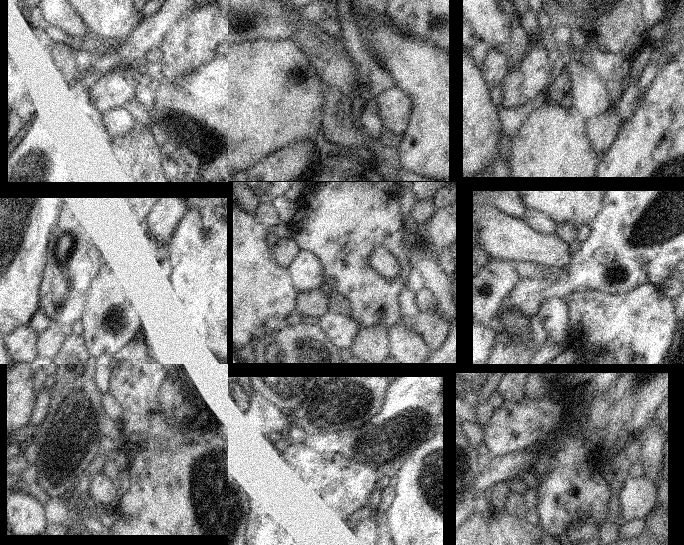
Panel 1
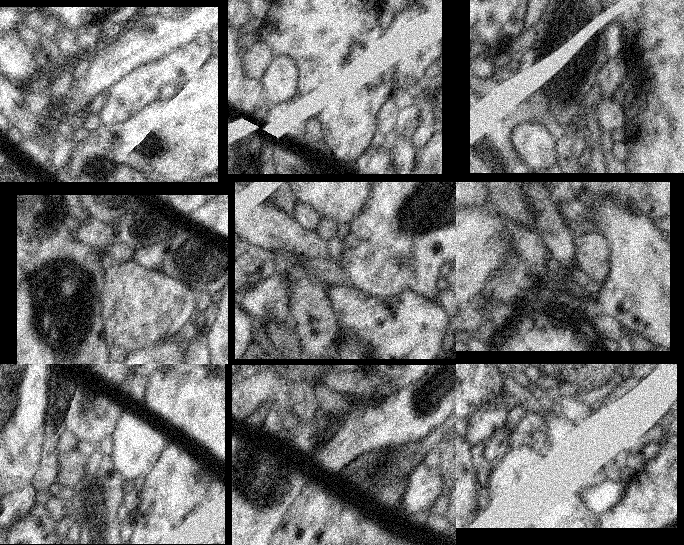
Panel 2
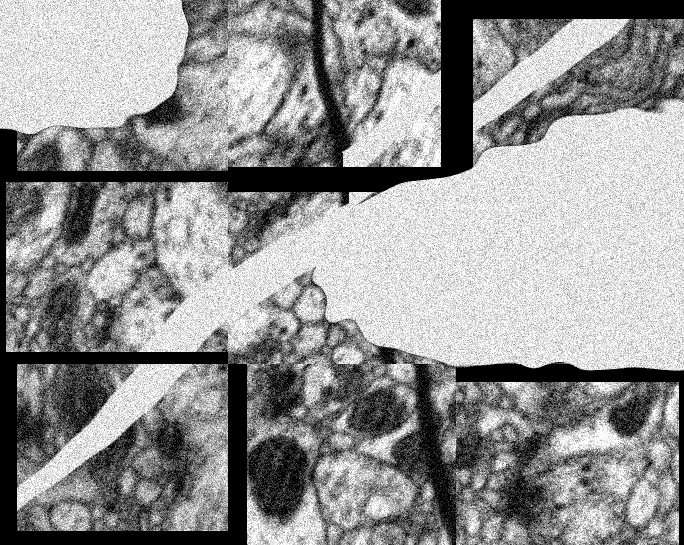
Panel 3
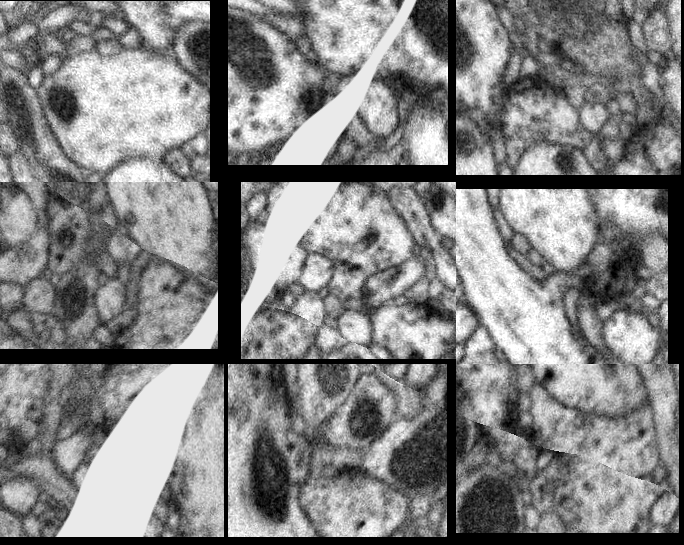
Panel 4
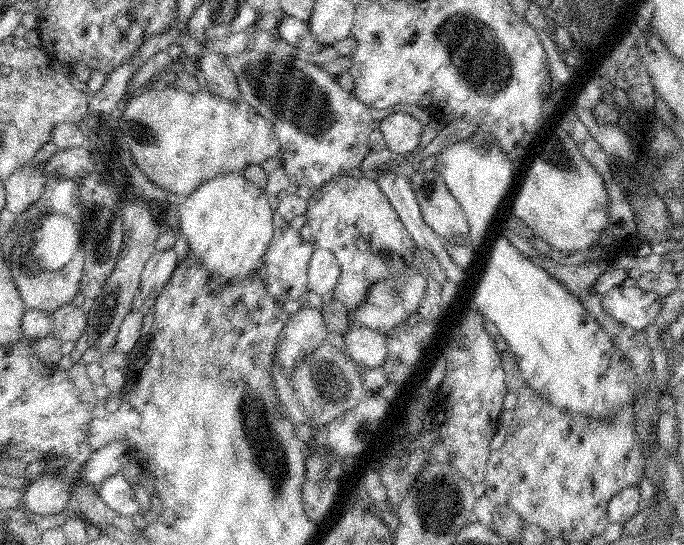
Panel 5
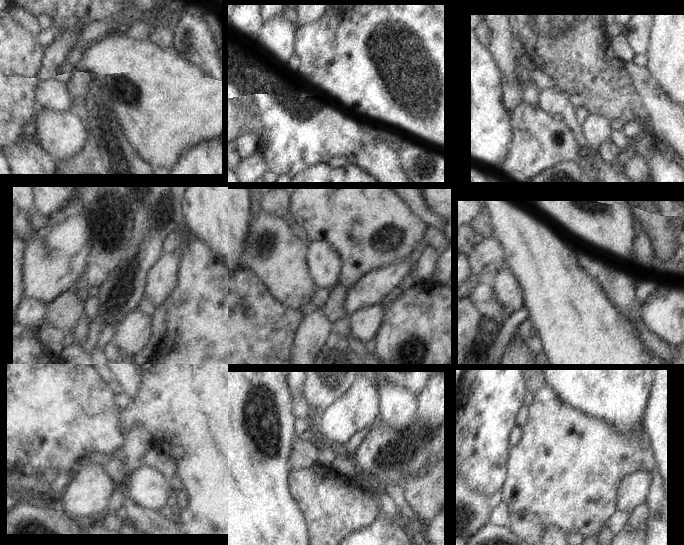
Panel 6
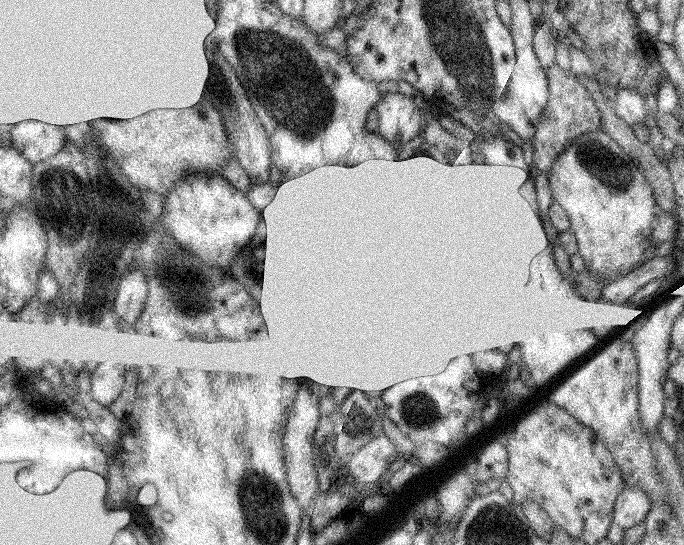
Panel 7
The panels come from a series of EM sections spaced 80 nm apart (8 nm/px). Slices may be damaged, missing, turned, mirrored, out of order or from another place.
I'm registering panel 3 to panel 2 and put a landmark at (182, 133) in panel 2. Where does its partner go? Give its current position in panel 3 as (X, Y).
(225, 119)

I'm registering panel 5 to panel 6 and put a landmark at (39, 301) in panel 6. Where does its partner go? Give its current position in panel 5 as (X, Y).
(39, 310)

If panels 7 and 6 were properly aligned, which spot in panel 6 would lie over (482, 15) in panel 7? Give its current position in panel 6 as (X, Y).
(436, 41)

